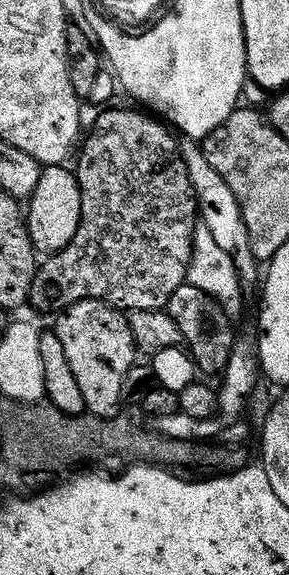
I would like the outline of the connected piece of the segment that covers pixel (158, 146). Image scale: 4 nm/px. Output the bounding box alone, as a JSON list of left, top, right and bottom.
[30,107,198,311]

